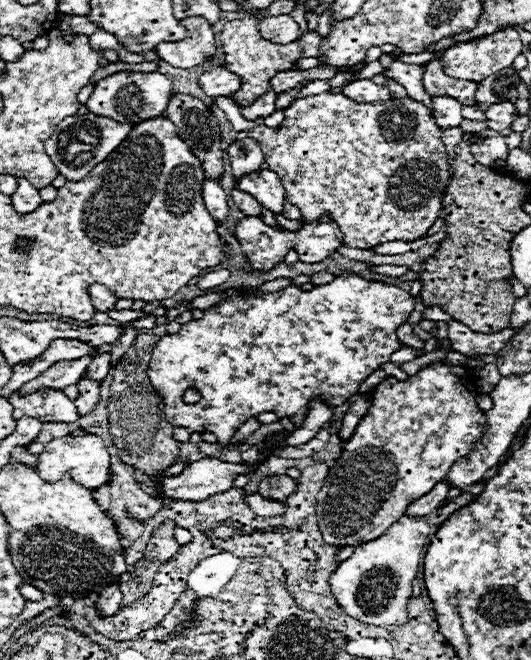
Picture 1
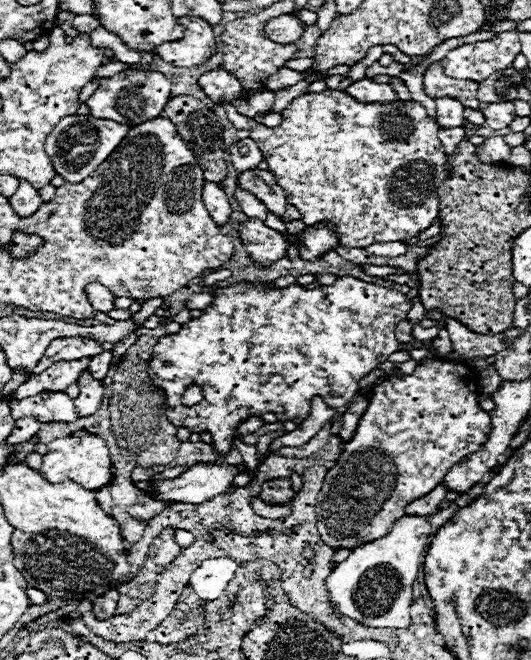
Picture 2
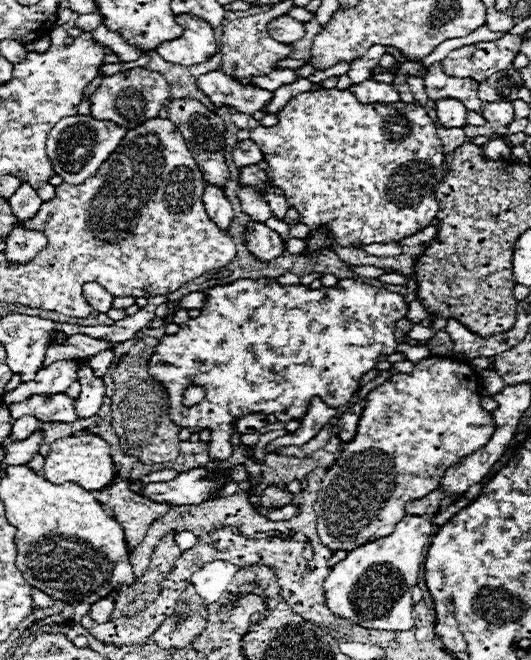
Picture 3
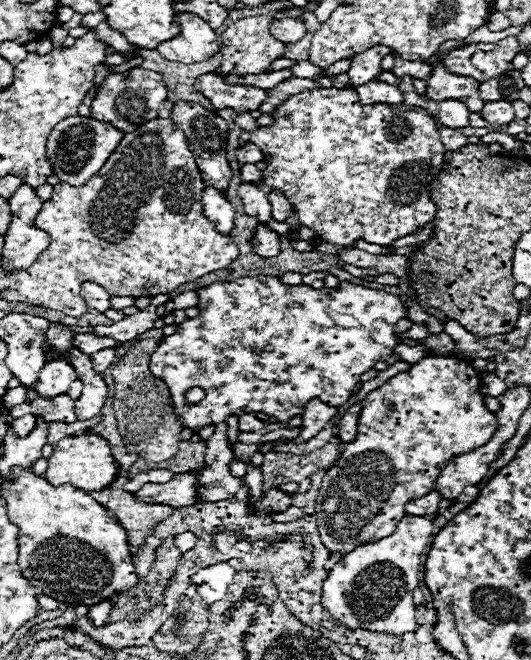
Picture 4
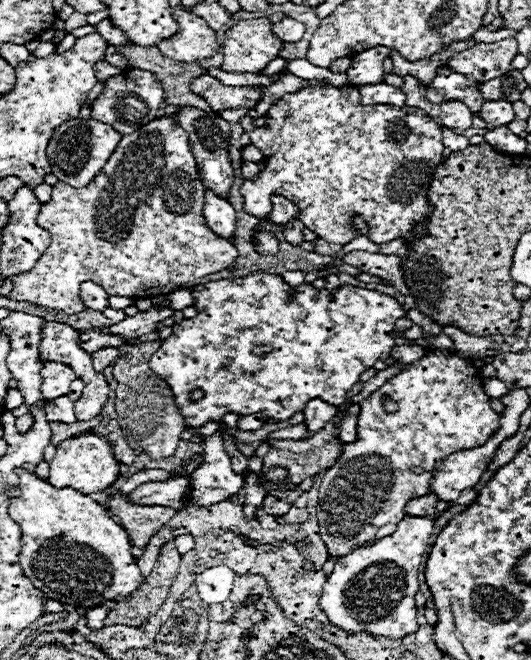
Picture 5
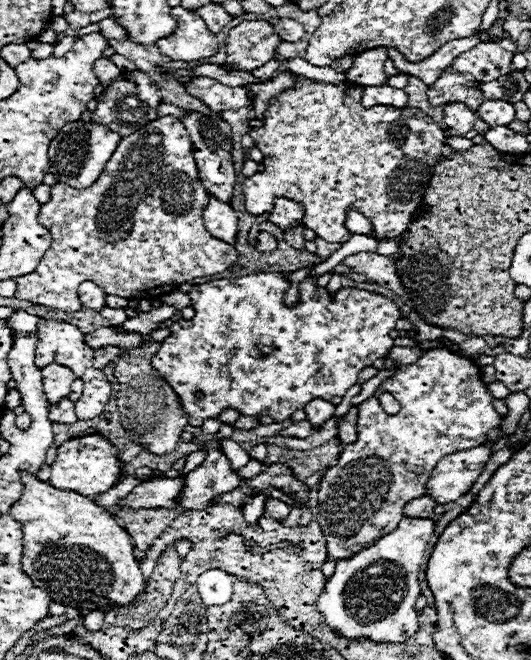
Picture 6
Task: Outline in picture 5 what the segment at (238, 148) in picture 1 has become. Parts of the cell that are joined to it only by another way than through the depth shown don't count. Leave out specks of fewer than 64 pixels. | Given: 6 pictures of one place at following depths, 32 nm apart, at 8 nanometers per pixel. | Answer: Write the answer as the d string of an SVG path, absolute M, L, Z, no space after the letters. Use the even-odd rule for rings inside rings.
M250 144L250 146L244 146L244 148L242 148L240 158L242 158L242 162L248 162L248 160L252 160L252 162L262 162L262 152L260 152L254 144Z

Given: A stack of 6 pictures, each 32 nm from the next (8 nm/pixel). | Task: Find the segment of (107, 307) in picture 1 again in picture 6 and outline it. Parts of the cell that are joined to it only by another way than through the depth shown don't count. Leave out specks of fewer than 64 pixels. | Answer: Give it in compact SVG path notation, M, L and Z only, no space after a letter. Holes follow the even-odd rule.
M82 282L78 286L78 298L84 304L84 308L92 308L92 310L102 310L106 306L106 292L94 284L94 282Z

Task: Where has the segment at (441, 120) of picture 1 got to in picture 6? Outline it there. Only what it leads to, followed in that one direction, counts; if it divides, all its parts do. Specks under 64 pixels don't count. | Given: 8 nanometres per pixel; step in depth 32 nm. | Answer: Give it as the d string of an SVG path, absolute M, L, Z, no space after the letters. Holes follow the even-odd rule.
M452 102L452 104L444 104L442 106L442 120L444 124L454 130L456 134L464 134L468 130L472 130L474 126L474 120L476 120L476 114L462 102Z

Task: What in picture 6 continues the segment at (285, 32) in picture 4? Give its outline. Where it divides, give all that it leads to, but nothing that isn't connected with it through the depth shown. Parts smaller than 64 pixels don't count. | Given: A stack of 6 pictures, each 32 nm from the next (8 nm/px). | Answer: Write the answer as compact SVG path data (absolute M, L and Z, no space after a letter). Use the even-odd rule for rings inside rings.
M282 18L278 24L274 24L274 32L284 42L298 42L304 36L304 26L292 18Z

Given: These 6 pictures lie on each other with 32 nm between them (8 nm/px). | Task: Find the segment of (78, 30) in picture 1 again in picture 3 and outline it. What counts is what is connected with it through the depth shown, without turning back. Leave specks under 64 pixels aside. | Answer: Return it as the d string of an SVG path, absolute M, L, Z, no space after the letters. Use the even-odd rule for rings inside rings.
M96 12L92 14L84 14L84 16L78 16L78 20L76 20L76 28L80 28L82 32L92 32L100 22L102 22L102 16L98 16Z

